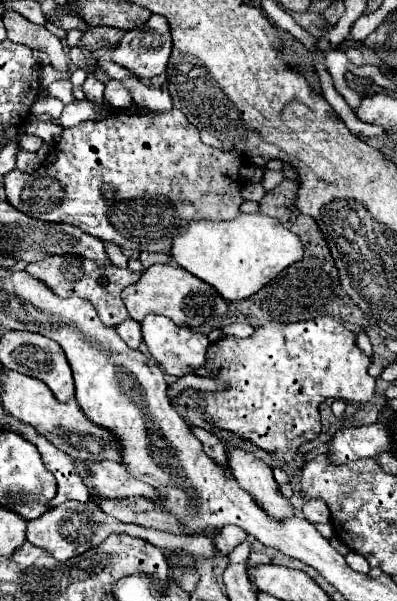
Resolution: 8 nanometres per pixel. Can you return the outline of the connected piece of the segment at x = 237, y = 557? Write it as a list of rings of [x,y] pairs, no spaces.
[[[246,539],[244,543],[240,543],[230,555],[228,555],[228,561],[230,563],[246,563],[246,557],[250,555],[250,541]]]

